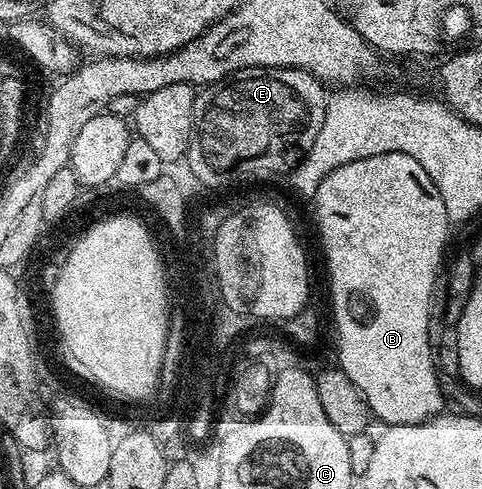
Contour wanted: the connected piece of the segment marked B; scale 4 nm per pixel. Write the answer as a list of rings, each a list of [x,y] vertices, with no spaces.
[[[404,152],[377,154],[373,158],[361,158],[337,166],[337,170],[333,170],[323,179],[321,186],[317,186],[313,203],[315,220],[319,223],[319,236],[323,239],[323,252],[327,255],[327,272],[331,275],[331,312],[335,315],[335,336],[339,339],[338,367],[342,368],[349,382],[353,382],[353,386],[365,398],[372,417],[376,421],[383,420],[384,425],[419,424],[423,420],[430,420],[432,416],[440,415],[445,408],[445,396],[443,400],[443,392],[439,389],[440,377],[437,375],[428,341],[428,301],[429,294],[437,286],[435,275],[438,274],[439,263],[443,260],[449,221],[445,214],[445,202],[441,202],[437,186],[433,186],[433,178],[429,178],[429,174],[421,170],[421,162],[417,162],[417,158],[409,158],[409,154]]]

